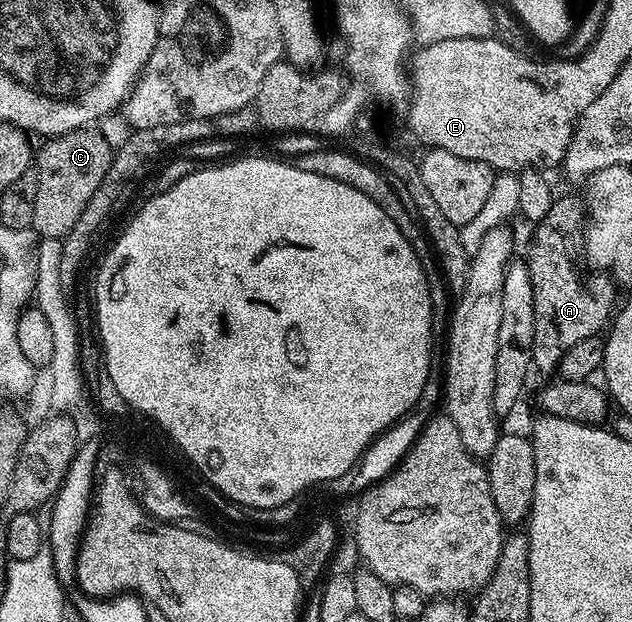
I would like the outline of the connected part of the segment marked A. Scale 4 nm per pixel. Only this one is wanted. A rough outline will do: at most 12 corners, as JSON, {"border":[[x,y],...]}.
{"border":[[584,208],[533,225],[533,367],[553,373],[611,319],[611,277],[582,281]]}

